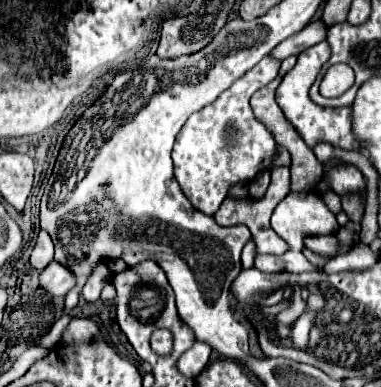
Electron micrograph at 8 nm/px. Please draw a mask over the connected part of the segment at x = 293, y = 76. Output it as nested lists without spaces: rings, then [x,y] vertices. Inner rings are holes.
[[[326,41],[302,51],[298,55],[298,63],[294,65],[294,69],[282,79],[282,83],[276,91],[276,101],[282,107],[286,119],[296,127],[300,137],[308,143],[308,147],[314,147],[316,143],[326,141],[326,143],[332,143],[334,147],[356,149],[356,145],[352,145],[352,133],[350,133],[350,107],[348,109],[324,109],[324,107],[318,107],[314,101],[310,101],[310,97],[308,97],[308,89],[314,83],[316,75],[320,73],[320,67],[326,61],[328,61],[328,43]]]

